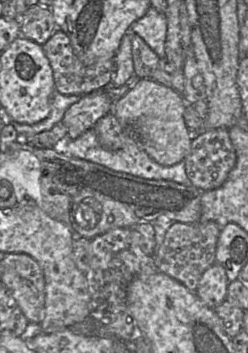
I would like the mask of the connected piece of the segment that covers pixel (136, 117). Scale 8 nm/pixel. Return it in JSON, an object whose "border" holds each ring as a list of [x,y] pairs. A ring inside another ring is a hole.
{"border":[[[134,78],[127,85],[129,90],[113,103],[112,113],[155,162],[172,166],[184,161],[192,139],[183,117],[187,103],[182,95],[150,78]]]}

